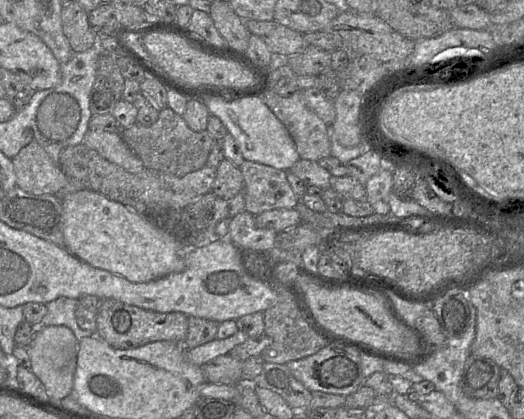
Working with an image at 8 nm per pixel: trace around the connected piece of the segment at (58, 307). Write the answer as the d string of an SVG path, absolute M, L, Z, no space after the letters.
M59 297L45 305L47 312L41 321L41 326L66 326L73 332L78 341L85 337L97 335L80 328L78 325L75 316L78 299Z

